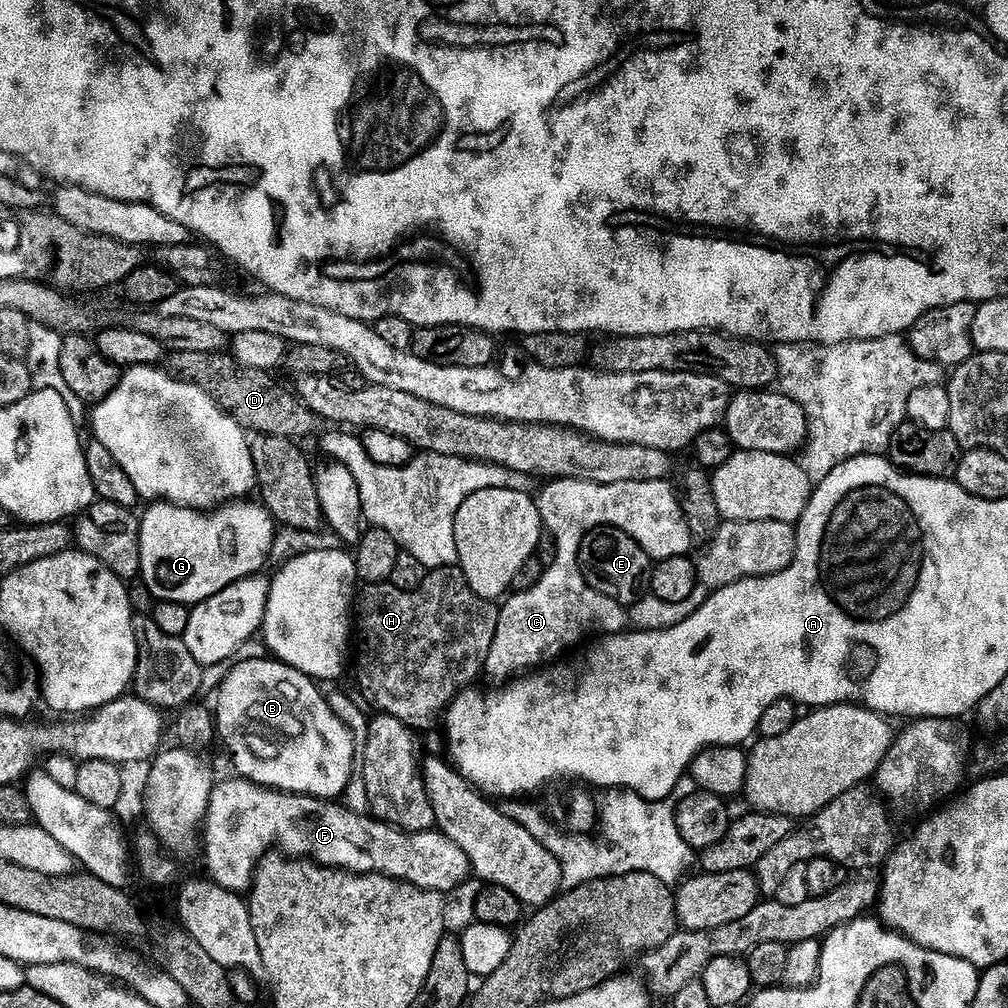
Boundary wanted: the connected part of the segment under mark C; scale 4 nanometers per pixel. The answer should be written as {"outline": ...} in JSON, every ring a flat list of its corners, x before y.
{"outline":[[550,480,543,485,544,489,541,490,540,496,535,497,535,501,540,516,548,516,548,522,543,527,552,524,552,528,556,528,554,538,557,539,557,558,555,563,547,568,538,586,511,597,512,612,506,606,500,608,498,630,494,630,494,646,490,646,490,654,484,663,484,672,487,675,492,675,496,680,508,680,527,668,540,670,559,661,563,657,560,655,563,654,564,648,582,643,587,636,597,635,598,638,604,638,621,635,627,629,625,626,629,625,630,616,625,607,617,600,594,591,584,579,584,572,580,569,580,547,584,536,588,532,596,531,592,527,594,524,597,528,617,528,630,534,630,538,634,538,634,542,638,542,638,546,642,546,648,556,656,552,652,558,656,562,674,558,672,552,679,552,681,556,689,555,693,551,691,548,694,547,694,541,686,526,686,518,680,509,673,485,664,488,667,483,668,480,618,482,620,488,612,488,609,484,591,484,585,480]]}

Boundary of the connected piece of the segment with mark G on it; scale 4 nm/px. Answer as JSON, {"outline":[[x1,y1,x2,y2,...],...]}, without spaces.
{"outline":[[152,502,147,505,148,513,140,516,140,576,157,601,195,606,214,598,214,594,226,590,226,586,244,580,247,576,255,576,263,569,260,567,267,562,268,555,272,552,278,525,263,503,248,503,252,502,232,504,209,514,179,508,176,504,167,502]]}

